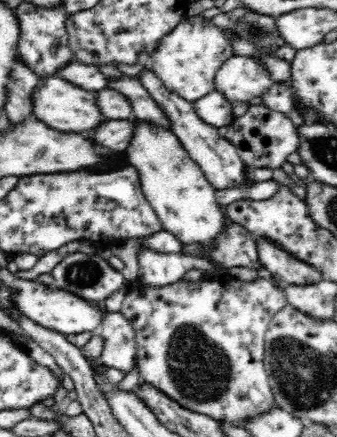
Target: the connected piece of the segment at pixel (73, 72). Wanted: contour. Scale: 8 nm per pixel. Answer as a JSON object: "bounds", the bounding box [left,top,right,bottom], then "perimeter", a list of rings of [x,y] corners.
{"bounds":[58,60,111,93],"perimeter":[[[76,60],[69,67],[66,67],[66,70],[62,70],[58,76],[86,91],[98,93],[111,87],[109,85],[111,81],[98,66],[84,65]]]}

